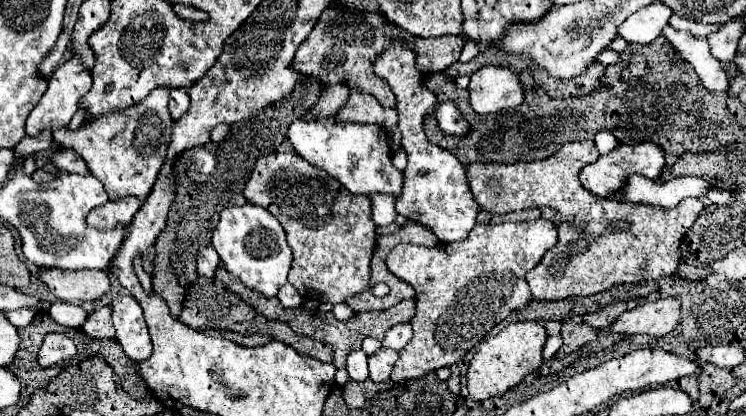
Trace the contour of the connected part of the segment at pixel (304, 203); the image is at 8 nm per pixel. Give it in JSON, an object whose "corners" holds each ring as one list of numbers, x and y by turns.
{"corners":[[273,152,261,156,253,168,249,182,245,184,245,198,255,206,263,206,269,210,287,234,287,244,293,250,293,266,289,272,289,284,307,298,319,302,345,302,345,298,355,296,363,290,369,290,371,280,371,256,377,240,377,226,371,222,371,200,365,196,355,196,347,192,343,186,333,184,335,178,327,176,323,170,311,166,299,154,291,152]]}

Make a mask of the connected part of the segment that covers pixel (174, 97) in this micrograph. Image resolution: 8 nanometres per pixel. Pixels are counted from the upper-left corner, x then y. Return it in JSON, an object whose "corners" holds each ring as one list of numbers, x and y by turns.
{"corners":[[171,90,169,94,169,114,173,120,179,120,189,110,187,90]]}

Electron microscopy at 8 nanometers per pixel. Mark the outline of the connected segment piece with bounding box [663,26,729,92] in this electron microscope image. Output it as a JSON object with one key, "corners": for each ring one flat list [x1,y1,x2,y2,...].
{"corners":[[667,26,663,30,663,36,671,42,675,52,695,68,697,76,701,78,701,82,707,90,711,90,711,92,729,90,729,76,727,76,723,64,711,56,707,40,691,38,689,34,679,32,671,26]]}

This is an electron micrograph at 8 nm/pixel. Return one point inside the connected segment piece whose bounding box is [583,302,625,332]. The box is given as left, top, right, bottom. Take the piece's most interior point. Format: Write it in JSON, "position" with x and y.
{"position":[604,318]}

